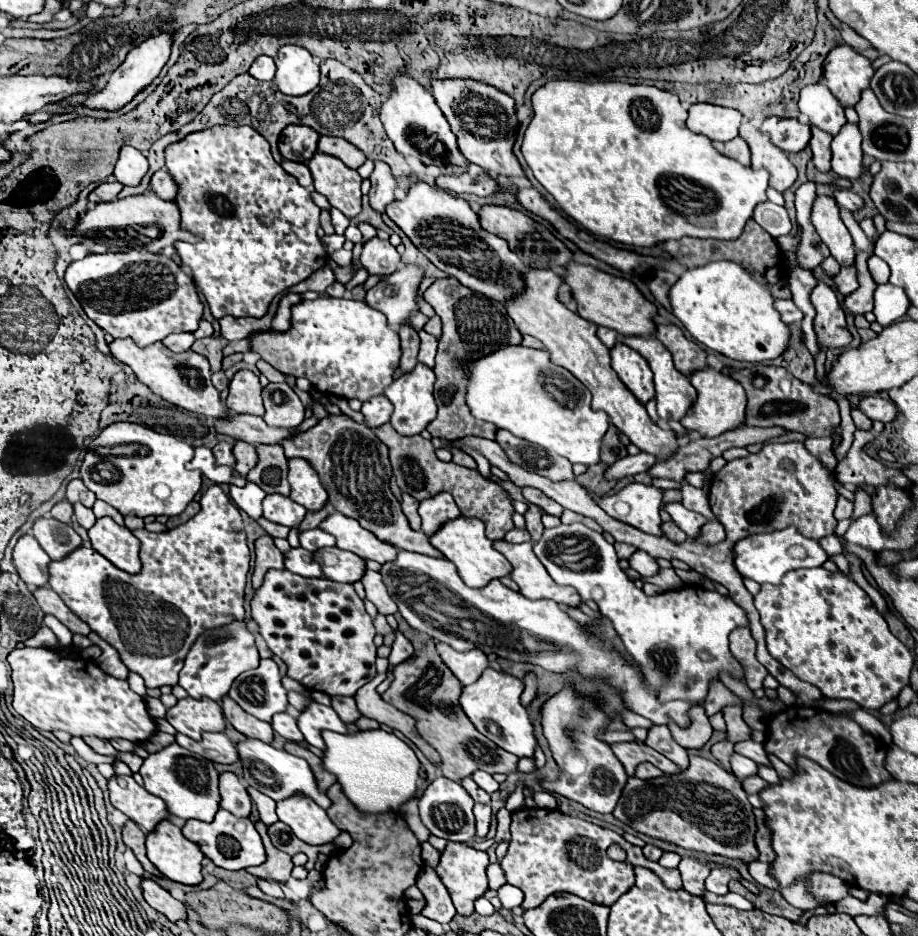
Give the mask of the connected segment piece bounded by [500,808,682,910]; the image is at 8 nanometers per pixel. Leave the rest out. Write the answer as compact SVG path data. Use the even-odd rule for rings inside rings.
M522 808L512 812L512 826L510 826L510 842L504 858L500 860L502 870L506 872L508 884L520 888L524 892L522 908L538 908L548 896L568 892L590 900L594 904L612 906L620 894L628 892L634 886L630 880L632 868L642 866L656 876L662 878L666 888L682 888L680 872L662 868L658 862L650 862L644 858L642 848L628 844L620 834L608 828L600 828L576 816L562 814L560 810L542 810L542 808ZM610 844L618 844L628 860L616 862L608 858L606 850Z

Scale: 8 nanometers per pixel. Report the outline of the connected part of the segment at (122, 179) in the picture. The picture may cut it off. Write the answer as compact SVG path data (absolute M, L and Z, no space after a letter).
M124 146L120 150L118 164L114 168L114 176L124 186L138 186L148 172L148 160L142 152L132 146Z

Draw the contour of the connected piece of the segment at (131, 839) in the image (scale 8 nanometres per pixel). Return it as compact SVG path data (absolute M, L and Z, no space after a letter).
M132 820L124 826L124 830L122 830L122 838L124 838L124 844L134 852L134 856L138 858L138 862L142 864L142 868L148 872L148 874L152 874L152 876L162 876L154 866L152 866L152 862L148 862L148 858L146 858L146 848L144 848L144 832L140 830L140 826L138 824L134 824Z

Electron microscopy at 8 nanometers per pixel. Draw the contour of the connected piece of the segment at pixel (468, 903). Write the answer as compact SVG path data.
M448 842L444 854L440 856L440 864L436 866L436 874L442 880L442 884L446 886L456 912L460 916L470 916L474 914L474 900L478 900L480 896L486 894L488 890L488 878L486 878L486 866L488 866L488 854L474 850L466 844L458 844L458 842Z

